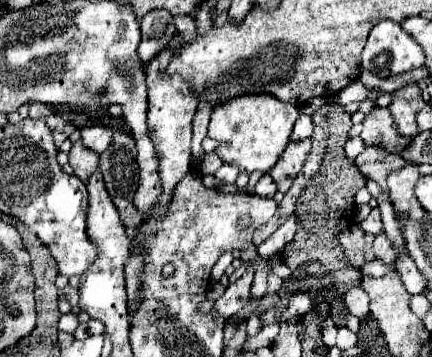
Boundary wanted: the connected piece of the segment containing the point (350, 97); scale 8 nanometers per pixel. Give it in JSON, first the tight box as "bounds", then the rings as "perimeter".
{"bounds":[332,80,368,106],"perimeter":[[[356,80],[356,82],[349,84],[346,90],[342,90],[342,92],[334,95],[332,102],[341,106],[351,102],[360,103],[362,100],[366,100],[366,92],[368,92],[368,88],[364,84],[360,84],[360,80]]]}

